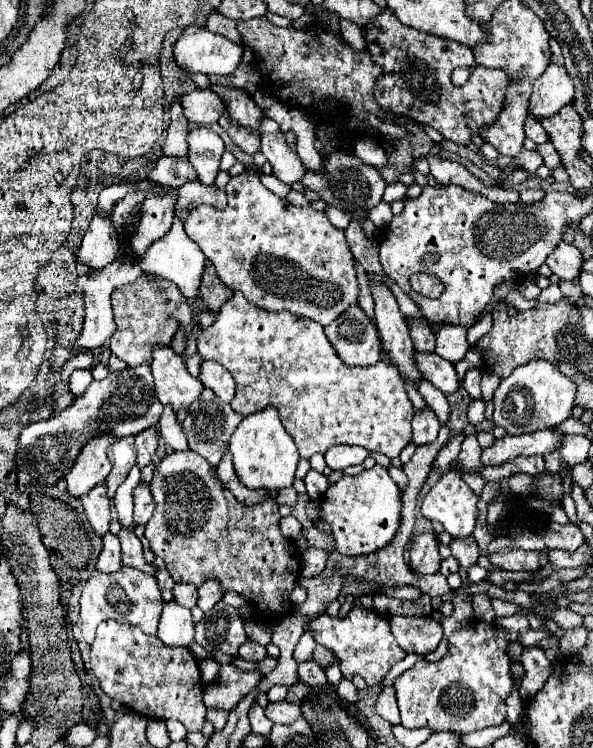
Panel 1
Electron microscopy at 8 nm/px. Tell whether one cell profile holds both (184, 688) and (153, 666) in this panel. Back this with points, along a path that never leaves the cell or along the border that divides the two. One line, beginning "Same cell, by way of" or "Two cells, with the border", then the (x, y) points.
Same cell, by way of (165, 681)

